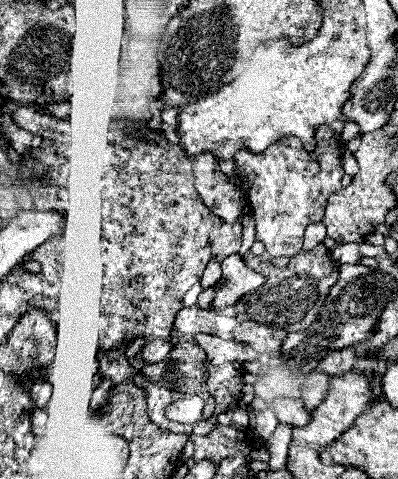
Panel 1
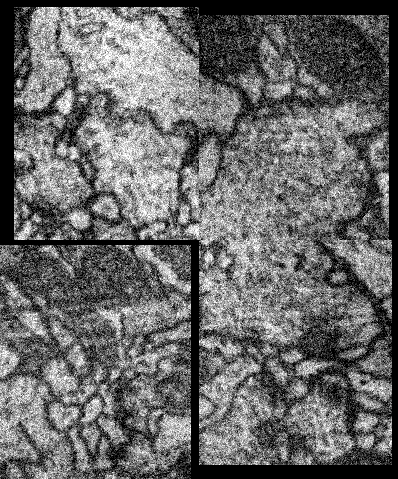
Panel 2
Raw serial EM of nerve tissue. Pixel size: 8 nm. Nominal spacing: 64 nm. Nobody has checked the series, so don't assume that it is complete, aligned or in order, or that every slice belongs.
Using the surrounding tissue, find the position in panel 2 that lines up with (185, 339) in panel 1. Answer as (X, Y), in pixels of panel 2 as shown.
(186, 350)

